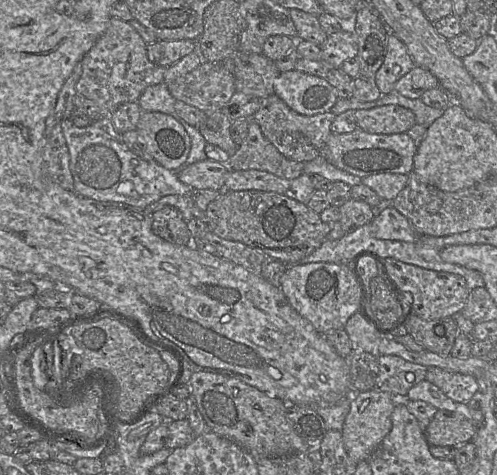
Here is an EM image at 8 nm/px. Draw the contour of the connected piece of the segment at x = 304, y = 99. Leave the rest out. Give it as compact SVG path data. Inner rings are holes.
M297 70L277 76L274 94L293 111L305 116L331 111L339 99L326 79Z

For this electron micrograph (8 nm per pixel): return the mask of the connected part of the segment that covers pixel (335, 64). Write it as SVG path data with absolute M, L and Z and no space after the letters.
M340 31L328 35L321 45L320 61L329 66L329 69L339 68L344 61L356 57L358 44L356 33Z

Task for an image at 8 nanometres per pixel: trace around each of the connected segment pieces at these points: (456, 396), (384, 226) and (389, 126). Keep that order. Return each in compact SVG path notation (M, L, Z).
M438 367L427 368L425 379L437 386L448 398L467 404L478 389L477 378Z
M393 207L385 208L370 225L377 239L414 242L419 236L409 220Z
M388 104L354 112L357 128L370 134L406 133L416 124L415 114L400 105Z

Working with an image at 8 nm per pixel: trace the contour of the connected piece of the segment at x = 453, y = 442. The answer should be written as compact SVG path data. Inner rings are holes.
M438 410L424 430L429 445L455 448L470 442L475 433L471 418L448 410Z

